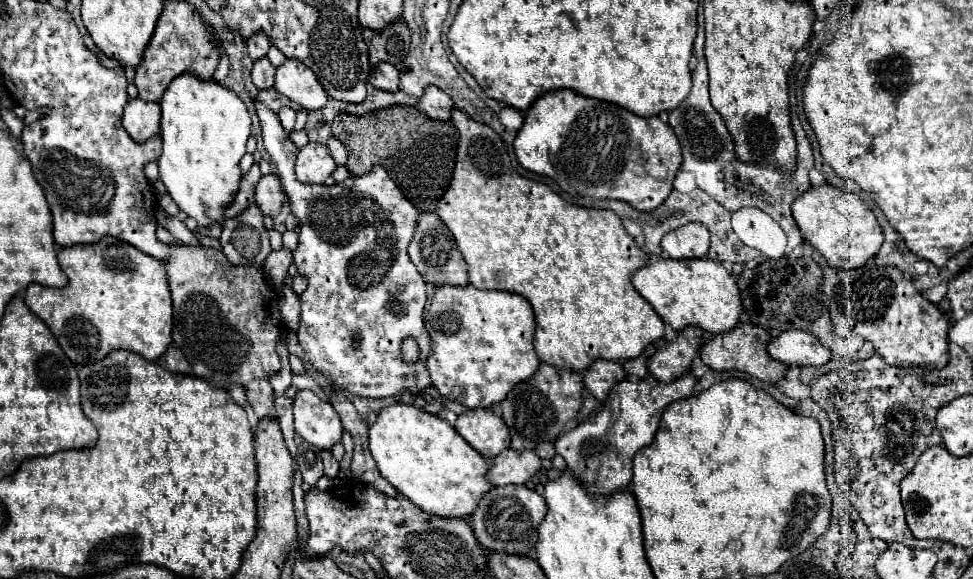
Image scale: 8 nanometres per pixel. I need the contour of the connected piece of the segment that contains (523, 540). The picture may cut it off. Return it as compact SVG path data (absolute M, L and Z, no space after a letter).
M509 484L503 488L491 488L483 494L479 500L477 510L465 518L465 522L473 528L479 544L483 548L491 548L497 552L509 552L509 554L531 554L535 548L535 528L543 520L543 514L547 512L547 506L543 502L543 496L535 490L519 484Z

